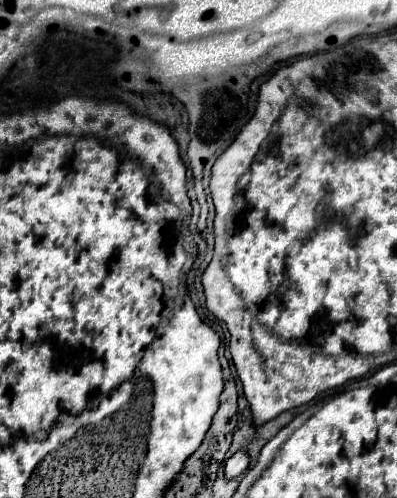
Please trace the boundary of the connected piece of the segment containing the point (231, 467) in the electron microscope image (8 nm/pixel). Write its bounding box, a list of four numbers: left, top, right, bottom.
[224,451,248,479]

